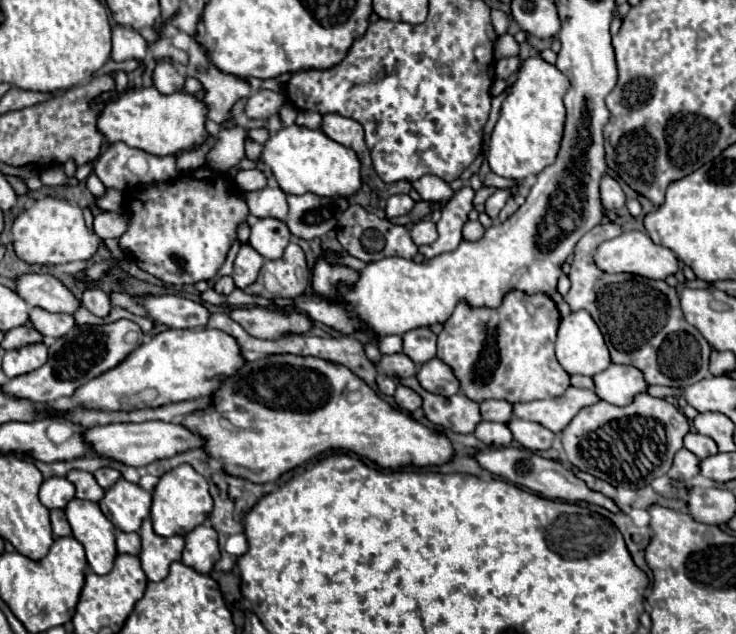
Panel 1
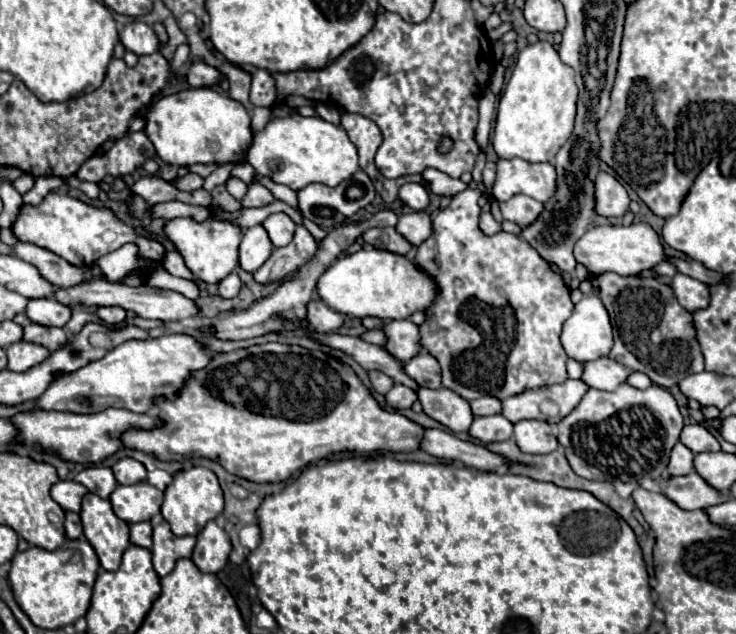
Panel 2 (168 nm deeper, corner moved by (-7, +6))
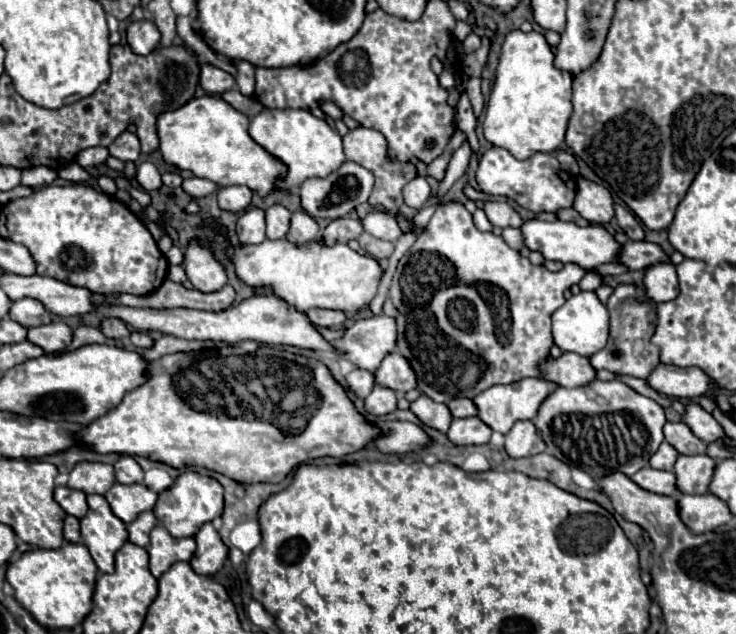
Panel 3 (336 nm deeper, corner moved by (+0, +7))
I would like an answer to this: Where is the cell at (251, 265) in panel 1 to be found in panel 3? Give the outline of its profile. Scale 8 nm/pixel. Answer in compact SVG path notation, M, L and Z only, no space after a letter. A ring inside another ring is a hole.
M249 208L237 222L241 244L261 244L265 240L265 214L261 208Z

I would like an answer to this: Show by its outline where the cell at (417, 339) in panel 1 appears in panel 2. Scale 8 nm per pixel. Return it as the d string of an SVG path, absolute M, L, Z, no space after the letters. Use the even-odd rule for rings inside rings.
M410 319L386 321L382 327L386 335L384 349L398 361L408 361L408 357L420 353L420 345L416 345L416 341L420 341L420 333L416 333L416 329L418 325L414 325Z

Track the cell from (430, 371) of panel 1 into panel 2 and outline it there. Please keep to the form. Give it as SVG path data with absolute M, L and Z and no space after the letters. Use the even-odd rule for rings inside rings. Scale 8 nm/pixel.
M420 351L416 357L404 363L404 373L412 377L420 387L428 389L440 389L440 365L428 357L428 353Z

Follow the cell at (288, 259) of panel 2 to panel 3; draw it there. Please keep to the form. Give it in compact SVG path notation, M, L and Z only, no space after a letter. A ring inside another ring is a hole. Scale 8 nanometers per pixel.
M295 212L291 216L291 228L287 232L287 240L293 240L293 244L307 244L317 236L319 236L319 224L311 216L307 216L307 212Z

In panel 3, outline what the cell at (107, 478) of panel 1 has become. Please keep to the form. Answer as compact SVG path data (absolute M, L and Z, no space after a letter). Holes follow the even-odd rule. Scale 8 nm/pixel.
M121 456L115 464L115 478L119 484L141 484L143 482L143 470L135 462L133 456Z

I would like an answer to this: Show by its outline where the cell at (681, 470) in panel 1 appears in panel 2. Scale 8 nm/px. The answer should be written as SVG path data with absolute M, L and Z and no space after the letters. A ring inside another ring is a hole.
M676 443L674 449L672 449L672 453L670 453L668 473L670 475L684 475L684 473L694 471L692 469L692 461L694 461L694 453L686 445Z

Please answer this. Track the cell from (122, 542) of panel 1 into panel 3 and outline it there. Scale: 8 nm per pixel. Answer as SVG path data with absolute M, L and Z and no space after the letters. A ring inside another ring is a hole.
M143 512L139 514L131 524L127 524L127 532L129 532L129 542L147 548L149 546L149 532L151 528L157 524L153 512Z

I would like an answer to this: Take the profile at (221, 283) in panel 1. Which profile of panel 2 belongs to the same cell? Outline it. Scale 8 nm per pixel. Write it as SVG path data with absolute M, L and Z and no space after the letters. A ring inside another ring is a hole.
M234 271L234 273L230 273L226 279L222 279L222 281L218 283L218 295L220 295L222 299L232 299L232 297L238 295L240 287L242 287L242 281L240 281L238 273Z

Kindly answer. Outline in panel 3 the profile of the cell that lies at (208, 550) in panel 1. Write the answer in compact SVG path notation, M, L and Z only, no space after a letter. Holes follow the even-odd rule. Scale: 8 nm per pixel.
M203 524L201 530L195 534L195 542L197 542L197 550L189 560L191 568L203 576L211 576L217 570L221 570L227 558L227 546L223 544L215 528L211 524Z

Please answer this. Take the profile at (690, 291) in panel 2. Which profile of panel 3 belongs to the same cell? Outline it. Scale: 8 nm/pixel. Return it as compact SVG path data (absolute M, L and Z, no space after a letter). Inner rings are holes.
M655 264L649 266L645 272L645 290L647 296L655 302L669 302L677 298L679 284L677 284L677 272L673 264Z

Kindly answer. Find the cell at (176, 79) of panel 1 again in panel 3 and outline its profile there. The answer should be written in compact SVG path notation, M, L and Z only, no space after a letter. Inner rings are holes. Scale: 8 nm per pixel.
M201 64L201 80L199 86L207 92L207 94L223 94L225 90L235 86L235 78L227 72L223 72L217 66L211 64Z

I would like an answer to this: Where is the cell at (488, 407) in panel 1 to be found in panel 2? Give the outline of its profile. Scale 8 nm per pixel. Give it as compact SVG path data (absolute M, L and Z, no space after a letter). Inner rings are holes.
M480 397L476 401L470 401L472 413L478 415L496 415L500 413L500 401L496 397Z

